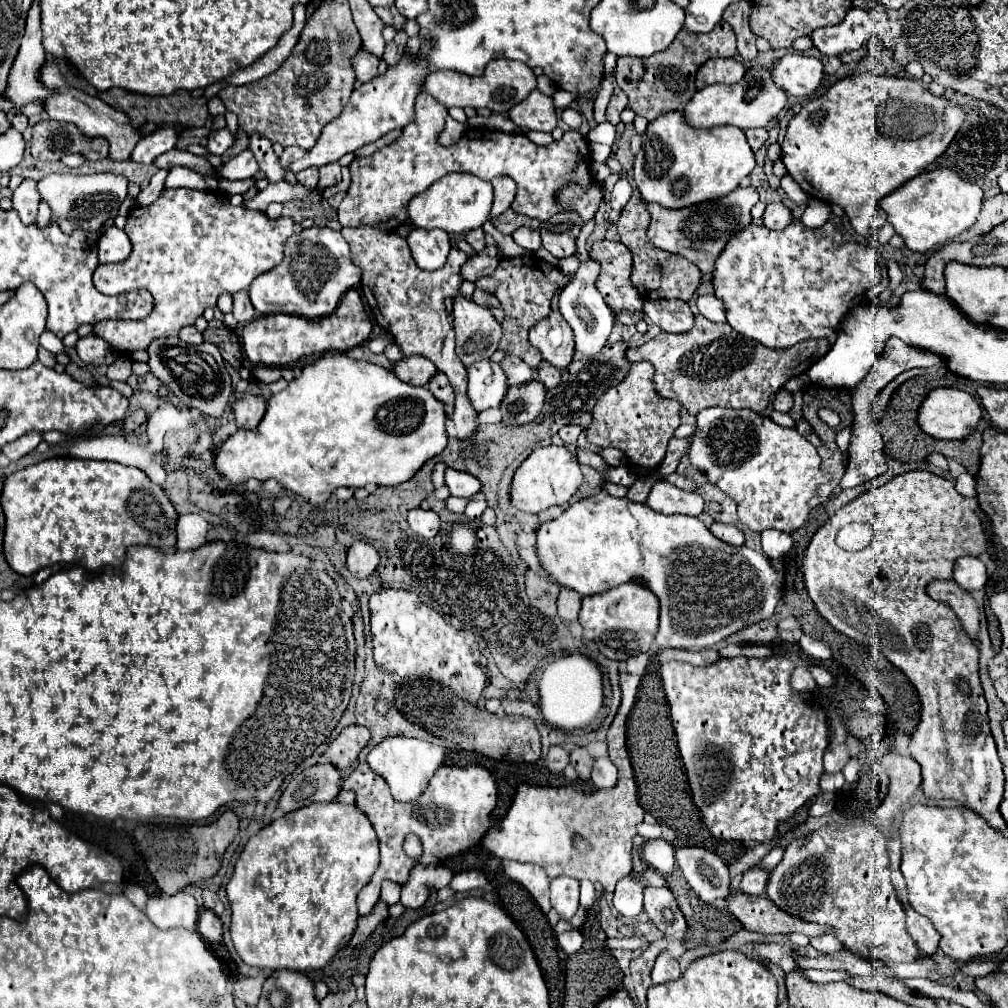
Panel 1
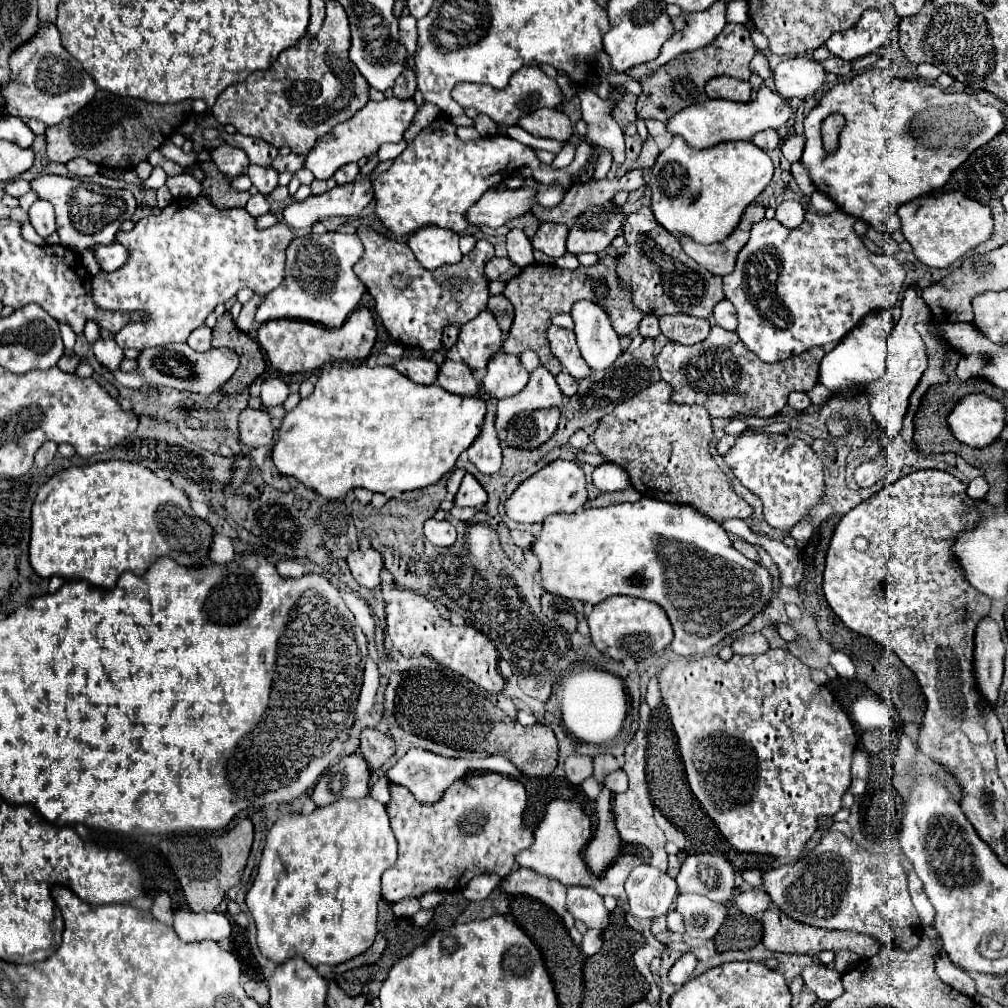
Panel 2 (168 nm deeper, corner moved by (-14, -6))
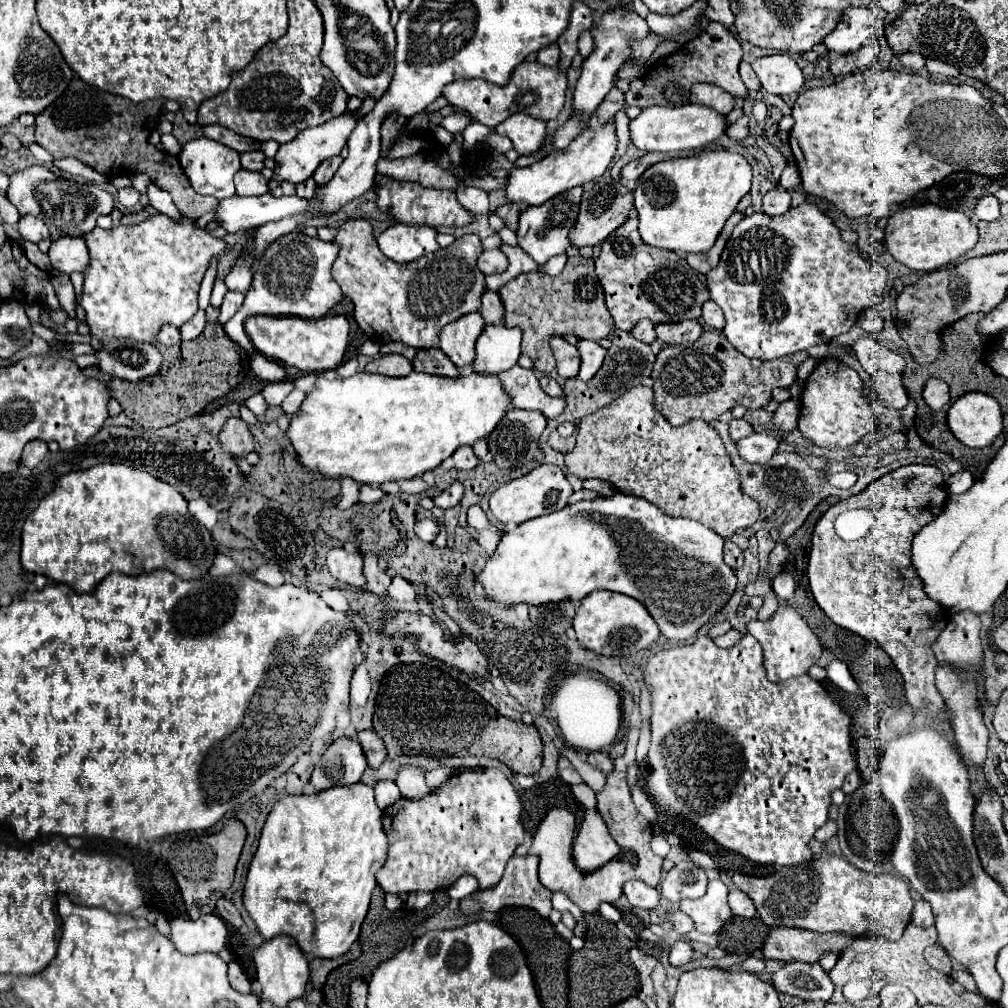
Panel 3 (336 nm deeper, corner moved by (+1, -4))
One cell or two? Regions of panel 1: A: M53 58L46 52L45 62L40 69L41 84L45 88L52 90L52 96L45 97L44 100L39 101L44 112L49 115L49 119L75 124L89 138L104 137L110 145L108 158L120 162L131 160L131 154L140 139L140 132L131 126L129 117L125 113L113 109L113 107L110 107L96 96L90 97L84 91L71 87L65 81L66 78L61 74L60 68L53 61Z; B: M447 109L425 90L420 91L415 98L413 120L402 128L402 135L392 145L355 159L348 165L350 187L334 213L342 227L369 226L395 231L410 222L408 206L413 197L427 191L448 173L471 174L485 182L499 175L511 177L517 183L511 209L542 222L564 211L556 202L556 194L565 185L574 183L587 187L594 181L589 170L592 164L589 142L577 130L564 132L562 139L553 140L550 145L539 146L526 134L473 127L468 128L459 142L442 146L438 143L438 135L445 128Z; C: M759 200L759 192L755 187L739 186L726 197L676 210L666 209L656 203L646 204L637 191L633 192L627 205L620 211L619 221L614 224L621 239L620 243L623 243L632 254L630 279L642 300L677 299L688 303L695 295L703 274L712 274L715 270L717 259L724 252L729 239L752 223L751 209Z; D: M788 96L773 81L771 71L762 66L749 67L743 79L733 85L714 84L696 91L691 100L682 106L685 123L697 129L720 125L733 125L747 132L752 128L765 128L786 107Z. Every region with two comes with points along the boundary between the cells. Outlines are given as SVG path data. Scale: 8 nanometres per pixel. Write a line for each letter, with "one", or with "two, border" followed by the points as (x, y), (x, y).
A: one
B: one
C: two, border (646, 204), (650, 216), (646, 230), (648, 238), (659, 248), (680, 254), (702, 274)
D: one

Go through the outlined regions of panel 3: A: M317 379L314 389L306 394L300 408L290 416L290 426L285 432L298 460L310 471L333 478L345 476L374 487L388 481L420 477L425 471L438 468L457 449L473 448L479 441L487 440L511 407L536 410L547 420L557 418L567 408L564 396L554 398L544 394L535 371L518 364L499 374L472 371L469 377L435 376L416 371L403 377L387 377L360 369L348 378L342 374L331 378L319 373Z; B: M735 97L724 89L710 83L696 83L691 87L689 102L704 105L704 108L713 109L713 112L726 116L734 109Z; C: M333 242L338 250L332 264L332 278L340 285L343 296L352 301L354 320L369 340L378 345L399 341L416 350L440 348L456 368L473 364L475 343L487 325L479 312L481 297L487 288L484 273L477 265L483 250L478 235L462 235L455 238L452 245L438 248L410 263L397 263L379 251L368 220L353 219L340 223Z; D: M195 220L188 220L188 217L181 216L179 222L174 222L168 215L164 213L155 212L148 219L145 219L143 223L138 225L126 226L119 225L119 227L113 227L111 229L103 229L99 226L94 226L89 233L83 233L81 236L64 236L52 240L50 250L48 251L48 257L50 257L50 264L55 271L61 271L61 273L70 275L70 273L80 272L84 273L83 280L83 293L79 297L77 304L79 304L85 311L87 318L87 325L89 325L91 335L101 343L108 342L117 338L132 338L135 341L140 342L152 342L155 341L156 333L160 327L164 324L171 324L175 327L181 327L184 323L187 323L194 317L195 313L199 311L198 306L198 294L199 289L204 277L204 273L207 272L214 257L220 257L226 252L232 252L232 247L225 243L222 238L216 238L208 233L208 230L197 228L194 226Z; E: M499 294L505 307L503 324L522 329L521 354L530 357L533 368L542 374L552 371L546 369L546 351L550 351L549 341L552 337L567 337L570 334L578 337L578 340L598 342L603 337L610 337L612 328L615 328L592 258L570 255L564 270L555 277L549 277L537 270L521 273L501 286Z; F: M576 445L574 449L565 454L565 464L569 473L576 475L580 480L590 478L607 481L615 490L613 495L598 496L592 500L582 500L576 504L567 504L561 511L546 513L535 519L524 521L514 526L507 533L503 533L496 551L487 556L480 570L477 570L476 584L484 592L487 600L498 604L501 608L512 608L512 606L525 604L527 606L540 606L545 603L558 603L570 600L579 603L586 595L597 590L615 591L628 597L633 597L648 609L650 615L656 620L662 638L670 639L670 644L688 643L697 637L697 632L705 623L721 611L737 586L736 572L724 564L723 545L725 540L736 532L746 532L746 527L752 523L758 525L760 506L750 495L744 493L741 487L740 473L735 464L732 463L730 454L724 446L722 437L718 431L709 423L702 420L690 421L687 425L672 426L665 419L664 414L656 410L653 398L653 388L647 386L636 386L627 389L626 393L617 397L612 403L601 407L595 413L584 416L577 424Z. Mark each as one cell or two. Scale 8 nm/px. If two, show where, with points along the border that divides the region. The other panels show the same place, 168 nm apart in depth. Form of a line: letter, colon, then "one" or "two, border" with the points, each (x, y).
A: two, border (499, 374), (502, 386), (510, 395), (510, 404), (512, 406)
B: one
C: two, border (478, 312), (468, 312), (448, 322), (438, 333), (439, 347)
D: two, border (81, 235), (88, 254), (88, 261), (83, 272)
E: one
F: two, border (615, 492), (626, 492), (649, 500), (672, 516), (696, 518), (713, 528), (725, 539)

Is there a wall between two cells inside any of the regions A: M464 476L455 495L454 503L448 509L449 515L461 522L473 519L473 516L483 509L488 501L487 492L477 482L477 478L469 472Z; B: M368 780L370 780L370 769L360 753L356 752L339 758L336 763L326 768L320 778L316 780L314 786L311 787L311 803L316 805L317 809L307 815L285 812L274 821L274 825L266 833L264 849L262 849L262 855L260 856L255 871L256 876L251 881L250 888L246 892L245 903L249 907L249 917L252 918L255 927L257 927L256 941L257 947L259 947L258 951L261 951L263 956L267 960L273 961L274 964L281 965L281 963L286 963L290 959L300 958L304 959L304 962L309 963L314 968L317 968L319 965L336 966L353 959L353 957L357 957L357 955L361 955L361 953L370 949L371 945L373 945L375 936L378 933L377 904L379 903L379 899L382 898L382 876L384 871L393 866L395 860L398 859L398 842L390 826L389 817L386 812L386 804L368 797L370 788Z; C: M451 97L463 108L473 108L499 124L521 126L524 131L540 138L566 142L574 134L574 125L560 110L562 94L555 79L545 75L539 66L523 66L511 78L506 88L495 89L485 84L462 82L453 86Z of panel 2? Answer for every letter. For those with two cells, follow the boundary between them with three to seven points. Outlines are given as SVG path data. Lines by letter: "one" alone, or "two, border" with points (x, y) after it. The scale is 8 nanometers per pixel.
A: two, border (453, 505), (462, 507), (477, 506), (480, 508)
B: two, border (367, 797), (363, 796), (356, 799), (337, 798), (317, 808)
C: two, border (559, 108), (541, 107), (529, 114), (525, 114), (518, 121)

